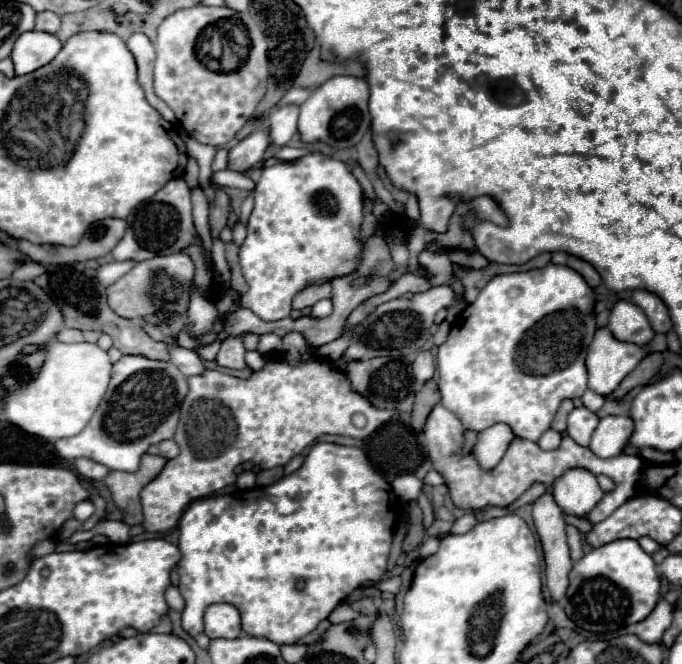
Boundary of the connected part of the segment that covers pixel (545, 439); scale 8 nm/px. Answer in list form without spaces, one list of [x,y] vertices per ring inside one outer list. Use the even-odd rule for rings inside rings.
[[[547,430],[547,432],[537,440],[537,444],[539,444],[543,450],[553,450],[553,448],[557,448],[557,446],[561,444],[561,434],[555,432],[555,430]]]

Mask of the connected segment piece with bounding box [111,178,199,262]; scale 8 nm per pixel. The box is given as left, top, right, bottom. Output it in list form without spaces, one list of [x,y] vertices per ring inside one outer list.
[[[183,178],[167,182],[149,202],[135,208],[127,218],[127,232],[113,248],[115,260],[149,260],[161,254],[175,254],[187,248],[191,242],[199,242],[199,236],[191,218],[191,190]]]

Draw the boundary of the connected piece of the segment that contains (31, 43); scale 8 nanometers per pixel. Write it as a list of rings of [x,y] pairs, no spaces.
[[[27,32],[21,34],[15,40],[13,52],[11,52],[11,60],[13,60],[13,68],[17,76],[29,74],[41,66],[45,66],[47,62],[51,62],[57,52],[61,50],[61,42],[57,40],[57,36],[51,36],[47,32]]]

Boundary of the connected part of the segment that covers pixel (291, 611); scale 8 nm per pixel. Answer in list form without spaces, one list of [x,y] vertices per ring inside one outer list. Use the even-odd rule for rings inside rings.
[[[319,442],[311,448],[311,452],[307,454],[303,466],[289,474],[283,476],[281,480],[277,480],[271,486],[259,488],[259,490],[241,490],[235,494],[223,494],[223,496],[213,496],[213,498],[203,498],[203,500],[195,500],[181,516],[179,522],[179,552],[181,552],[181,560],[179,560],[179,592],[185,600],[185,608],[181,612],[181,626],[183,630],[191,636],[197,638],[203,632],[203,612],[207,606],[217,604],[217,602],[225,602],[231,604],[239,610],[241,614],[241,626],[249,636],[261,636],[267,638],[275,644],[295,644],[297,640],[301,640],[303,636],[311,634],[317,624],[321,620],[325,620],[339,602],[343,602],[353,590],[361,588],[363,584],[371,582],[377,584],[381,582],[381,578],[385,576],[387,570],[387,558],[389,558],[389,550],[391,550],[391,540],[393,540],[393,528],[395,522],[399,518],[401,512],[401,502],[395,502],[395,496],[391,492],[389,482],[371,466],[371,462],[367,460],[367,454],[361,448],[355,446],[339,446],[339,444],[329,444],[329,442]]]

